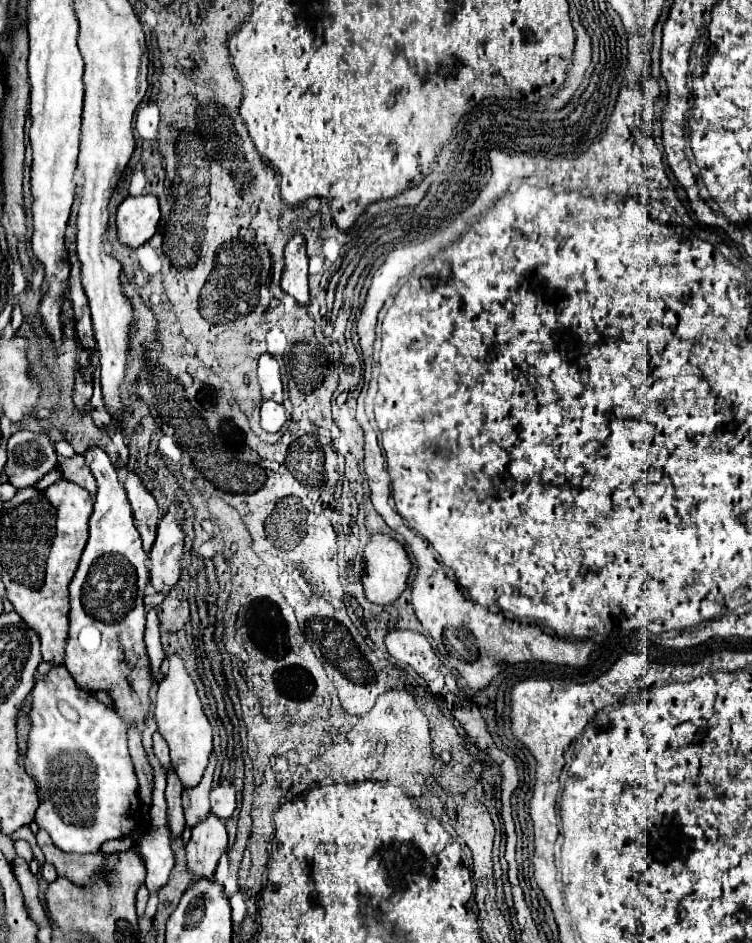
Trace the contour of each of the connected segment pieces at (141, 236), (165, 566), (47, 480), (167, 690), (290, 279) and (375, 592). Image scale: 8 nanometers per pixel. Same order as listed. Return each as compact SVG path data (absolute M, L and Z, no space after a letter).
M127 196L117 208L117 238L129 248L139 248L157 232L159 202L155 196Z
M175 506L169 516L161 518L157 538L151 548L151 584L155 592L169 592L181 576L181 556L183 556L183 534L179 530L181 512Z
M53 468L51 472L47 472L47 474L35 484L35 488L37 488L37 490L45 490L45 488L49 488L51 484L55 484L55 482L59 482L59 480L61 480L61 472L57 472L57 470Z
M173 654L167 658L167 664L169 664L169 674L159 682L159 690L155 694L155 718L157 718L161 736L169 744L169 754L171 754L169 770L173 770L179 776L183 788L193 788L195 784L199 784L209 764L211 740L213 740L211 724L207 716L203 714L197 688L193 680L189 678L189 674L185 672L183 660Z
M295 234L283 252L283 276L281 288L283 292L291 294L299 304L309 302L309 288L307 288L307 256L305 256L305 240L301 234Z
M373 534L363 550L361 584L363 584L367 600L375 604L391 604L405 590L409 570L411 570L411 564L409 564L405 548L387 534Z

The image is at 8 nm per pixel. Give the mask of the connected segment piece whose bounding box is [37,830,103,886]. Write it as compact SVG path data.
M45 830L37 832L37 844L41 846L45 860L51 862L59 876L67 876L71 882L81 886L91 886L95 880L95 870L99 872L103 868L103 854L67 854L55 848L51 838Z

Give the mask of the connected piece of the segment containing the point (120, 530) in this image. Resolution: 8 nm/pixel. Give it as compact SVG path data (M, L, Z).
M97 446L89 450L89 456L89 468L97 480L97 494L89 520L89 540L79 568L69 584L71 612L63 664L71 676L75 676L75 682L81 688L109 692L109 696L115 700L113 710L125 722L135 722L141 726L143 718L153 706L151 686L155 684L149 672L149 658L143 640L143 596L149 584L149 570L145 568L147 554L141 548L141 538L133 524L133 512L125 488L117 482L115 466L105 450Z

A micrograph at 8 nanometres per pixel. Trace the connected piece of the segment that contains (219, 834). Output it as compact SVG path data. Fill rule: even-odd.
M209 814L199 826L193 828L191 840L185 846L187 870L193 874L193 880L201 878L211 880L225 848L227 848L225 824L223 820Z

